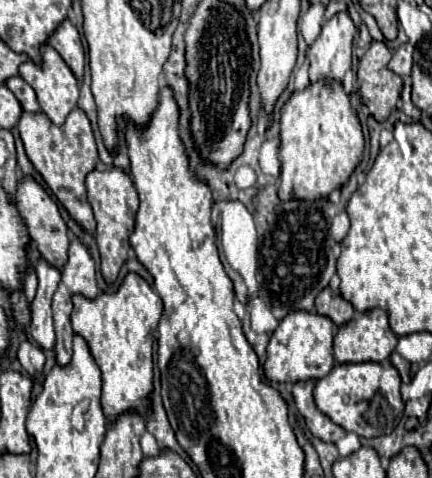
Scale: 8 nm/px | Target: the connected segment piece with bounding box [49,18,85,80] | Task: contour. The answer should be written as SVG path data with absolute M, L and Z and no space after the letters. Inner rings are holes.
M65 18L57 30L49 36L49 44L61 54L61 58L67 62L67 66L73 70L73 74L81 80L83 78L83 66L85 66L85 52L79 38L77 28Z

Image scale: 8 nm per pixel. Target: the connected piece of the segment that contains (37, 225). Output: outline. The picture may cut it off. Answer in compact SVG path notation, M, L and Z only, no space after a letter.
M21 176L17 182L17 192L15 192L15 204L19 210L19 216L23 224L27 226L27 232L31 236L31 242L37 246L43 258L51 262L53 266L63 266L67 262L67 246L69 246L69 236L67 236L67 224L63 222L57 204L51 200L51 196L45 192L45 188L31 176Z

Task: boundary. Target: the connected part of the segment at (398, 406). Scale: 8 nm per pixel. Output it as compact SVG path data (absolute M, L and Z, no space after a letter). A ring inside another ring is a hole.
M361 362L337 364L325 378L315 384L315 404L337 426L363 438L391 434L403 416L403 400L399 394L401 378L391 364Z

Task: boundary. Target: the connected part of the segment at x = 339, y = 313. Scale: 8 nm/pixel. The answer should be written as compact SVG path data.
M325 288L315 300L315 312L331 318L337 326L343 326L353 318L355 308L349 302L345 302L339 292L333 292L331 288Z

